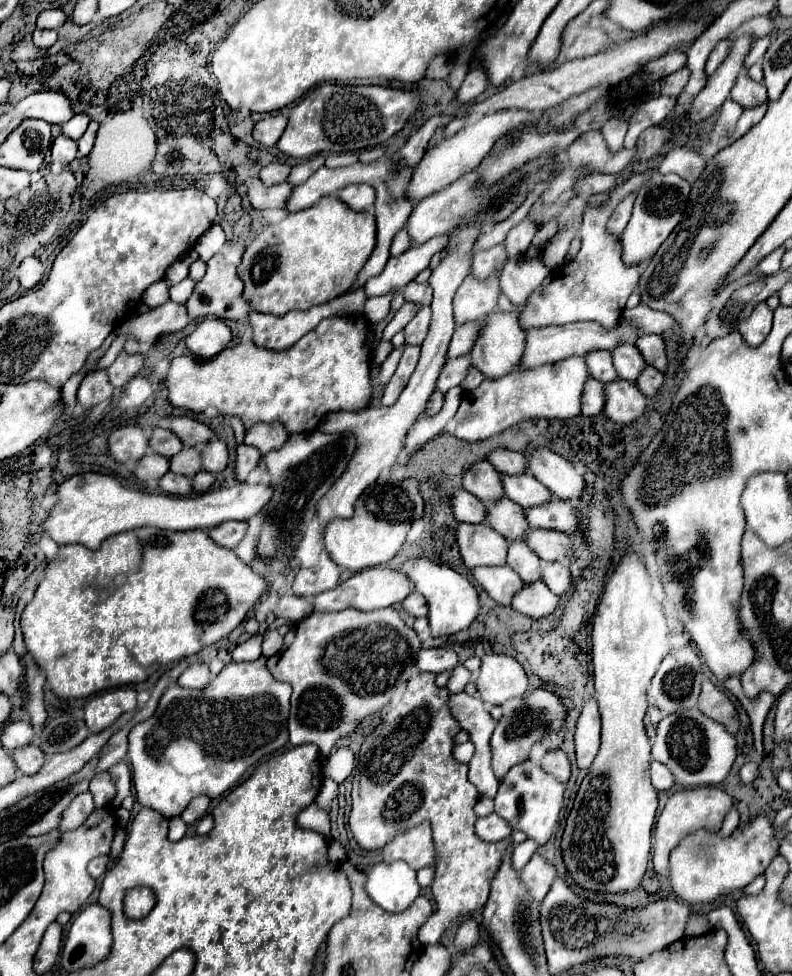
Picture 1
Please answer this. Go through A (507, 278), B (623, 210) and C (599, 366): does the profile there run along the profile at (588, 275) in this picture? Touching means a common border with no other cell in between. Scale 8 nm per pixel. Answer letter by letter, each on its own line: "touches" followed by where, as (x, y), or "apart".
A: touches (529, 295)
B: touches (609, 218)
C: apart

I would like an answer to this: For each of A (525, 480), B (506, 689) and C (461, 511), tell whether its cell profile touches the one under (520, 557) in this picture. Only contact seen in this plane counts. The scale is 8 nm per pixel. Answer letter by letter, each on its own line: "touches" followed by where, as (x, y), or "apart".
A: apart
B: apart
C: apart

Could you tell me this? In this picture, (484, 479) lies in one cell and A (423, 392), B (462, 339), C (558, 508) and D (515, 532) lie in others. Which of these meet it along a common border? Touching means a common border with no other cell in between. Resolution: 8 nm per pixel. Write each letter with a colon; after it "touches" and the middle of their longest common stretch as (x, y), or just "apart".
A: apart
B: apart
C: apart
D: touches (496, 499)

